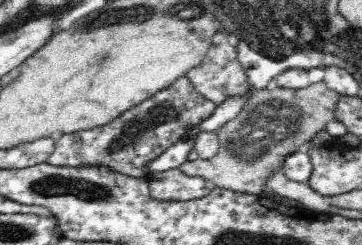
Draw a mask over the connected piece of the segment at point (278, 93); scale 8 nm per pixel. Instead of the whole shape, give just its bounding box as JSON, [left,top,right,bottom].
[180,81,341,196]

